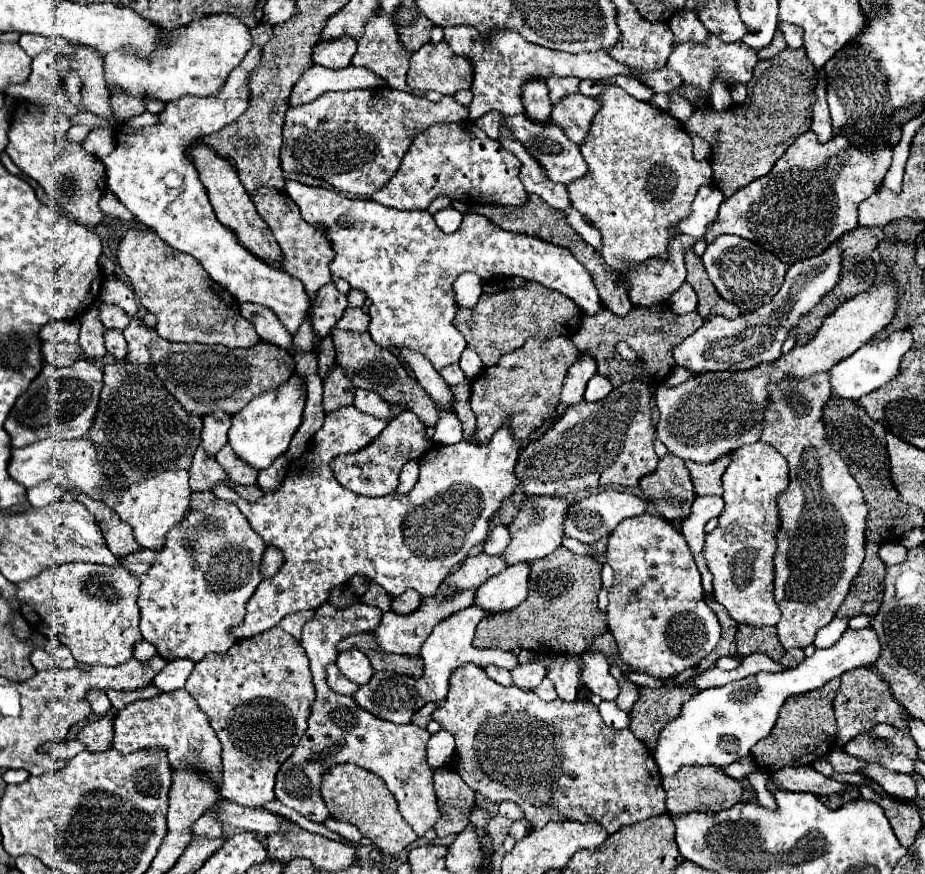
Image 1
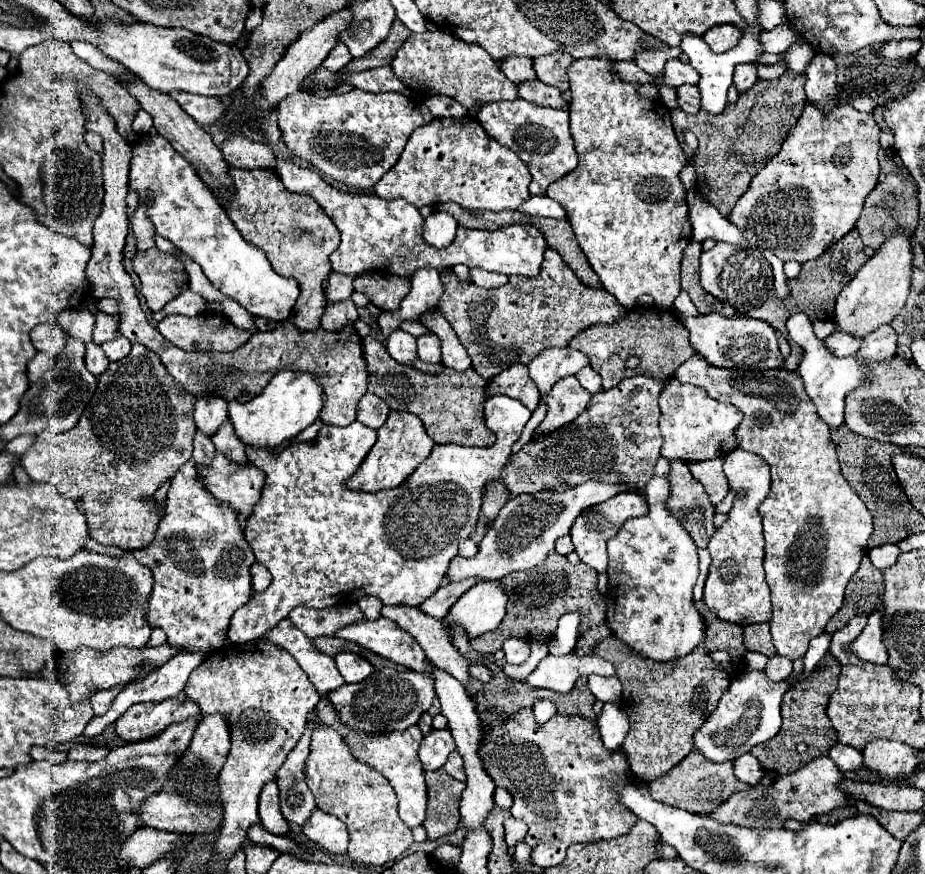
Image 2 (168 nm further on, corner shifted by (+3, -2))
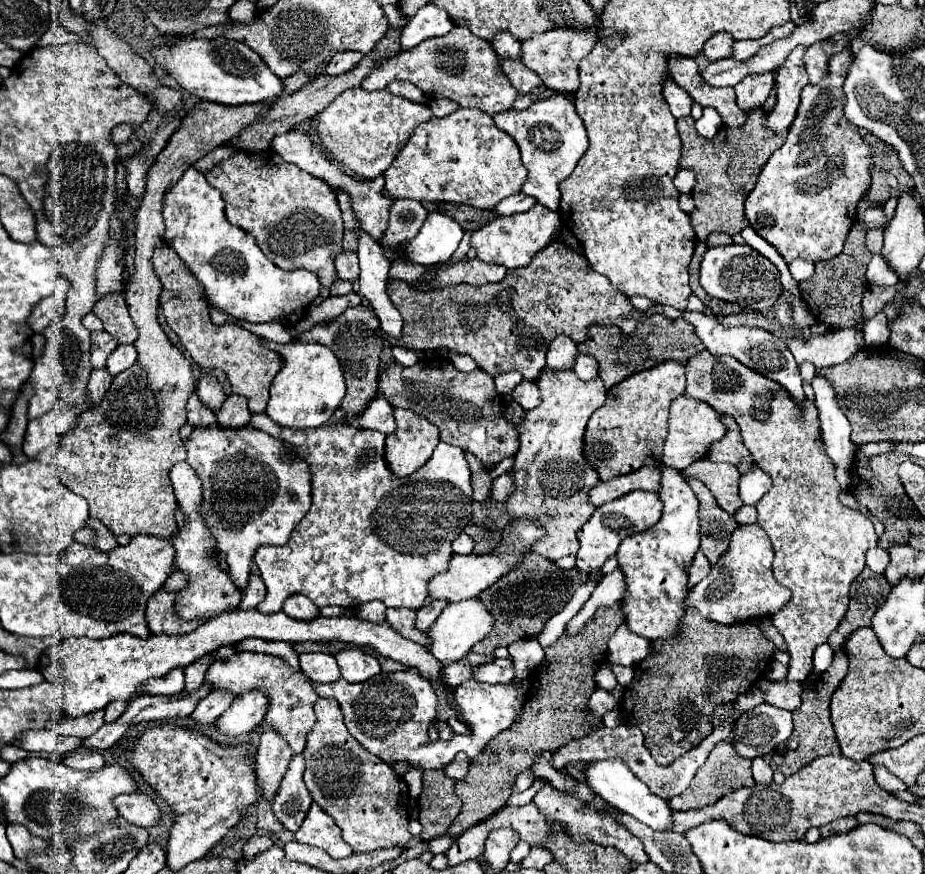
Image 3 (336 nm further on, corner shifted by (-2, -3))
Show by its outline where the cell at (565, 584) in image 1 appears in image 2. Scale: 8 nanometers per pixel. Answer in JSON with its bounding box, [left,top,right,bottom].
[470,552,606,654]

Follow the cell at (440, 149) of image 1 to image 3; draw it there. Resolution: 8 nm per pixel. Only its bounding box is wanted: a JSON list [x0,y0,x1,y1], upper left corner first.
[385,109,527,209]

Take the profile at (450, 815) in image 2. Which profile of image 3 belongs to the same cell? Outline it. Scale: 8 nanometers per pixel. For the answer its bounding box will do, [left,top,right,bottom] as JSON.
[419,771,461,841]

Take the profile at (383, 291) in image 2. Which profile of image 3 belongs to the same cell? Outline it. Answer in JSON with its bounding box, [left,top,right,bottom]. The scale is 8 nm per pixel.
[387,241,633,381]

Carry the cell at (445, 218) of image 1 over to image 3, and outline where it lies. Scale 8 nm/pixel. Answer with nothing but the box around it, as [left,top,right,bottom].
[407,213,465,267]

